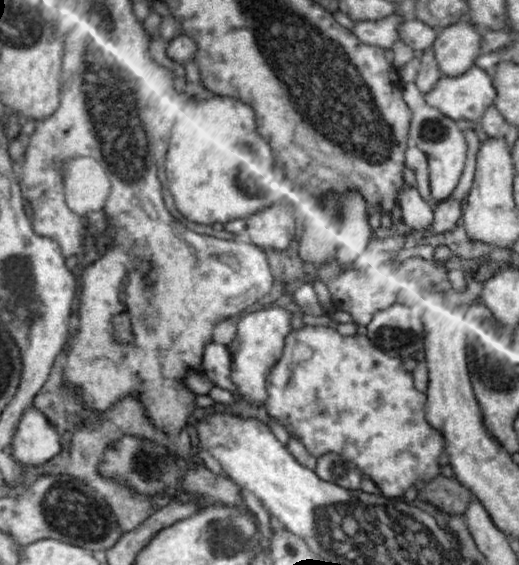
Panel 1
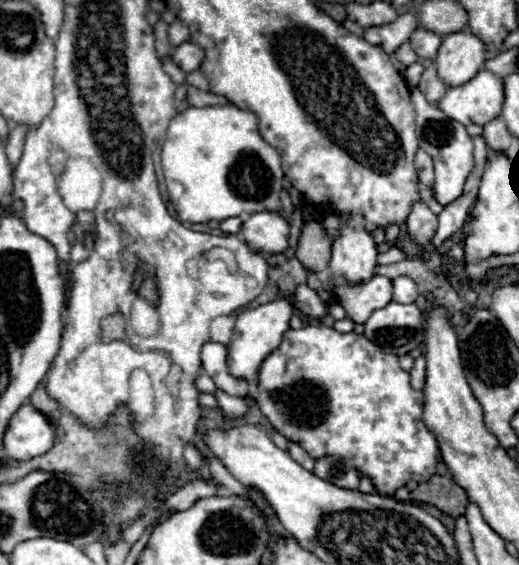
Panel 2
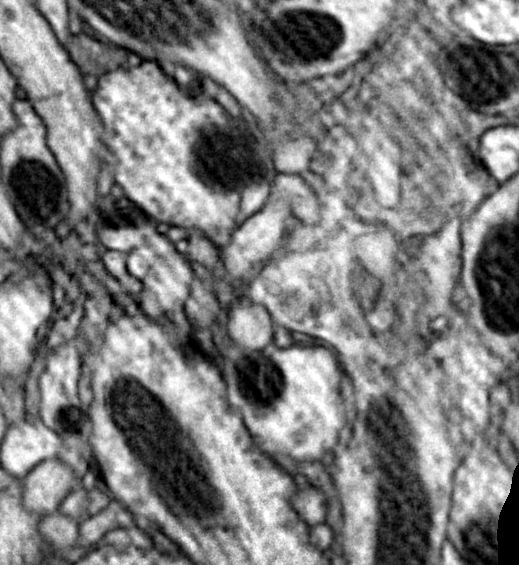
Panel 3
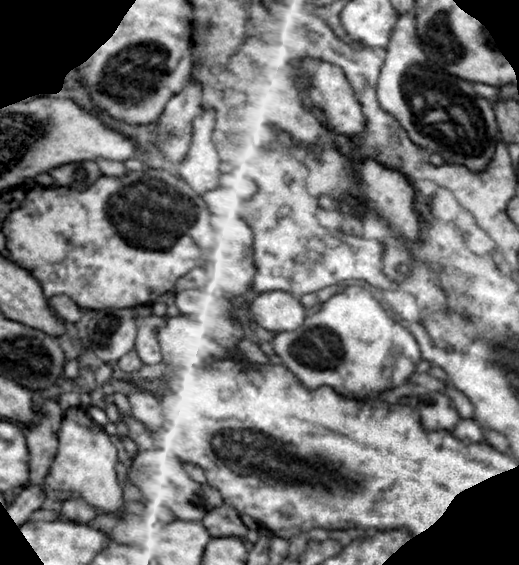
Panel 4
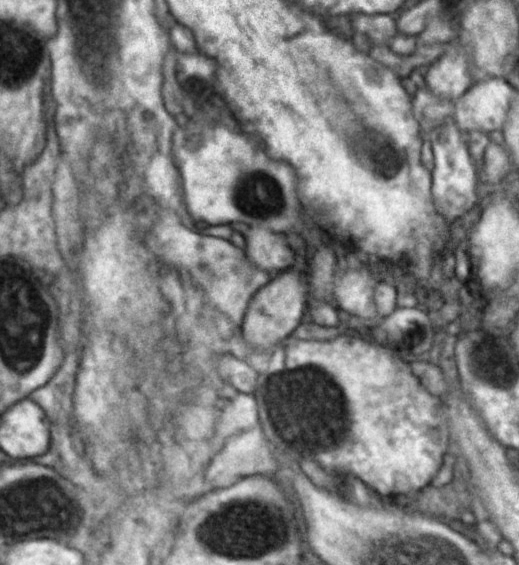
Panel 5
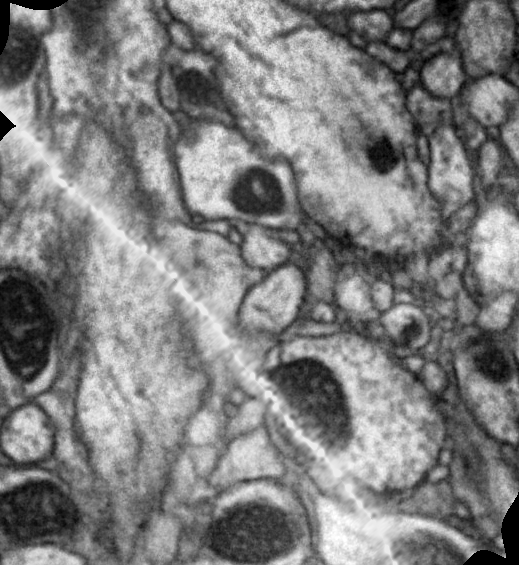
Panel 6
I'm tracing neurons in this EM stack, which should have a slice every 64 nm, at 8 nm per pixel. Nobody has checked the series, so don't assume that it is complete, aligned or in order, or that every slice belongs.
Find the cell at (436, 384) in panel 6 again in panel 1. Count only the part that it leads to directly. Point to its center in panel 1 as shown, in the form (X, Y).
(421, 374)

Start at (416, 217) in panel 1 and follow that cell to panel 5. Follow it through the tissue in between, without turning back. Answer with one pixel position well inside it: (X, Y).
(420, 264)

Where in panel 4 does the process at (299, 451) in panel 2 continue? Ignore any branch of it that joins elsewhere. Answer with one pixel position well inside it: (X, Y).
(111, 168)

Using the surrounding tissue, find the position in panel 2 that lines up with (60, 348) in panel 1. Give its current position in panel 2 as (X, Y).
(55, 344)

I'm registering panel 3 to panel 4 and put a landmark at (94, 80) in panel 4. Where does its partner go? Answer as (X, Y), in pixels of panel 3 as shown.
(265, 17)

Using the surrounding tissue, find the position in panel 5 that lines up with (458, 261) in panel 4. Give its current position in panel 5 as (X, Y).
(90, 182)

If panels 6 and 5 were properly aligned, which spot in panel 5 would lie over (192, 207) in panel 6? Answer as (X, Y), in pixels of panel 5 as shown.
(196, 212)

